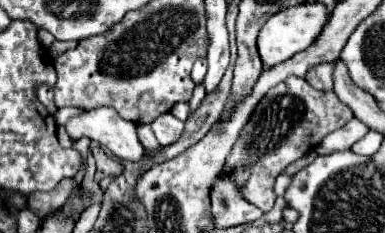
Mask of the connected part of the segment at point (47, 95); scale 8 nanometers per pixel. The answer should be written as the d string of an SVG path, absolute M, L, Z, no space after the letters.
M39 84L39 88L35 90L37 92L37 98L39 100L43 100L43 106L51 112L51 114L55 114L55 104L53 104L53 88L51 86L47 86L47 84Z

